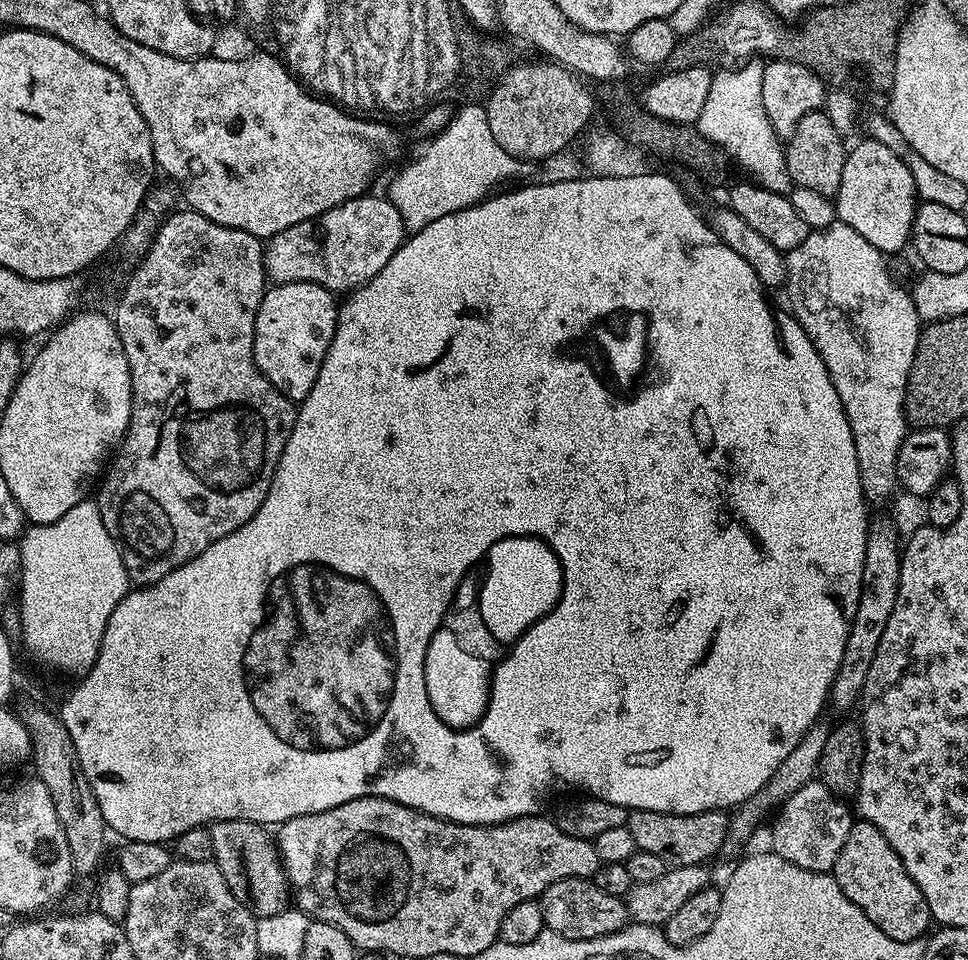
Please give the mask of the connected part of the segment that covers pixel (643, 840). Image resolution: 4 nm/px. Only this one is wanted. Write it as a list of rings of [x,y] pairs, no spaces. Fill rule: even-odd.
[[[637,808],[629,811],[626,827],[630,830],[639,851],[658,854],[669,866],[681,868],[708,862],[723,846],[724,839],[729,839],[730,816],[724,810],[679,816]]]

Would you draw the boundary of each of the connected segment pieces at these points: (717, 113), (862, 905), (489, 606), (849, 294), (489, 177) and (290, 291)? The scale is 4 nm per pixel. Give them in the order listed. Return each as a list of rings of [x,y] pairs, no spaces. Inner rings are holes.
[[[745,62],[731,70],[720,70],[713,75],[710,92],[706,94],[706,104],[702,106],[702,114],[698,121],[700,133],[706,138],[710,138],[710,142],[714,142],[718,147],[724,151],[724,155],[728,157],[733,165],[736,164],[744,172],[749,172],[751,179],[759,184],[761,188],[768,188],[771,192],[787,193],[793,187],[792,179],[788,176],[788,169],[784,166],[784,149],[785,145],[782,143],[781,137],[777,136],[774,126],[770,122],[770,118],[766,114],[766,106],[762,106],[762,74],[764,73],[764,64],[760,62]]]
[[[862,819],[853,823],[850,834],[846,834],[846,842],[838,854],[838,862],[834,862],[830,875],[836,879],[838,886],[842,886],[842,894],[846,894],[846,898],[850,898],[850,902],[854,902],[854,906],[858,906],[858,910],[862,910],[862,914],[866,914],[866,918],[870,918],[870,922],[874,922],[874,926],[878,926],[878,930],[882,930],[882,934],[889,938],[898,942],[910,942],[921,939],[929,931],[928,924],[933,923],[933,918],[926,906],[926,898],[922,898],[922,890],[916,885],[914,878],[906,874],[902,858],[894,854],[894,846],[886,842],[886,837],[882,835],[882,830],[878,830],[878,826]]]
[[[506,534],[499,537],[498,542],[494,542],[494,546],[490,546],[490,550],[486,550],[484,556],[492,556],[490,558],[490,578],[486,582],[486,588],[482,592],[482,610],[484,614],[496,614],[498,616],[498,626],[500,626],[500,634],[506,632],[506,638],[510,636],[525,636],[528,632],[532,632],[534,624],[539,621],[536,612],[540,612],[542,606],[538,606],[538,572],[550,572],[550,612],[559,607],[560,598],[565,594],[565,566],[563,559],[554,552],[544,540],[540,540],[535,536],[522,536],[514,534]],[[504,568],[510,568],[510,582],[506,586],[506,578],[502,582],[502,572],[506,572]],[[534,572],[534,594],[522,594],[522,580],[528,574],[528,586],[530,586],[530,574]]]
[[[832,222],[829,228],[824,228],[821,232],[816,232],[816,230],[809,231],[806,242],[802,242],[802,246],[794,246],[794,250],[787,252],[784,257],[784,265],[786,266],[786,293],[788,292],[789,304],[787,304],[787,307],[790,309],[792,315],[796,317],[797,322],[802,326],[802,330],[806,330],[810,342],[814,342],[818,354],[822,358],[822,362],[826,362],[826,370],[834,382],[834,390],[838,390],[838,398],[842,398],[844,413],[850,422],[850,434],[854,434],[854,450],[858,454],[858,470],[860,471],[860,481],[862,482],[864,499],[868,502],[884,499],[887,501],[898,488],[896,482],[896,463],[898,462],[898,450],[902,446],[906,435],[904,391],[908,385],[908,375],[910,374],[912,365],[915,364],[918,359],[916,347],[920,341],[922,331],[920,315],[916,313],[916,307],[914,306],[911,295],[909,295],[905,289],[903,292],[903,290],[892,281],[894,276],[890,271],[890,264],[886,259],[885,253],[879,252],[870,242],[866,242],[866,238],[862,238],[862,234],[858,234],[858,230],[854,230],[845,224]]]
[[[480,102],[457,107],[452,121],[429,140],[432,141],[425,146],[424,153],[413,164],[406,165],[386,189],[388,199],[398,214],[402,214],[405,229],[412,232],[430,226],[430,222],[438,222],[438,218],[446,218],[446,214],[479,204],[495,189],[492,188],[495,184],[528,172],[525,161],[506,154],[494,142],[484,104]]]
[[[290,282],[269,287],[258,306],[254,358],[264,377],[286,399],[299,402],[310,394],[326,350],[336,333],[338,300],[328,289],[314,282]]]

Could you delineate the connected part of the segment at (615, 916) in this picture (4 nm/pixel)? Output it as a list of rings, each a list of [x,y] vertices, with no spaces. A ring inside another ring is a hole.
[[[562,878],[554,882],[538,898],[544,927],[554,934],[562,934],[567,940],[589,940],[599,936],[609,936],[618,930],[627,928],[627,903],[614,894],[606,894],[606,890],[598,890],[591,879]]]

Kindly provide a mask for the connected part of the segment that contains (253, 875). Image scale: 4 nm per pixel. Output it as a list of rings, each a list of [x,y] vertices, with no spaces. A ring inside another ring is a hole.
[[[218,820],[208,828],[208,833],[214,842],[212,860],[222,870],[230,894],[257,917],[284,912],[290,904],[290,889],[273,833],[265,825],[249,820]]]

